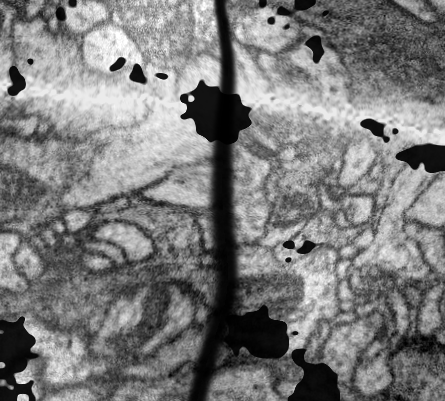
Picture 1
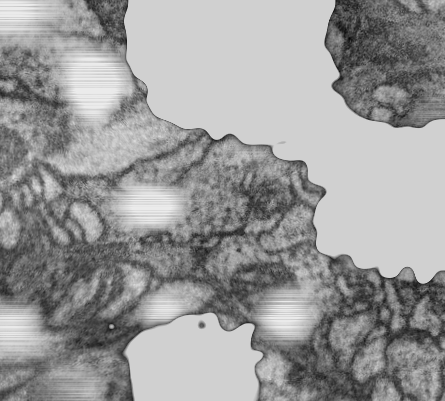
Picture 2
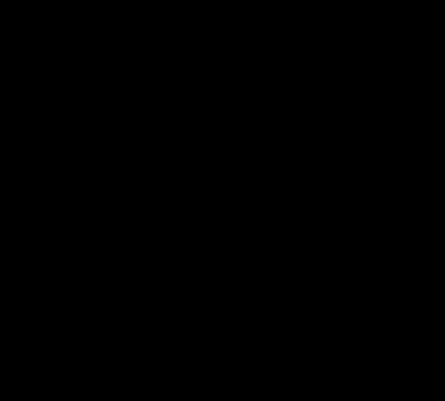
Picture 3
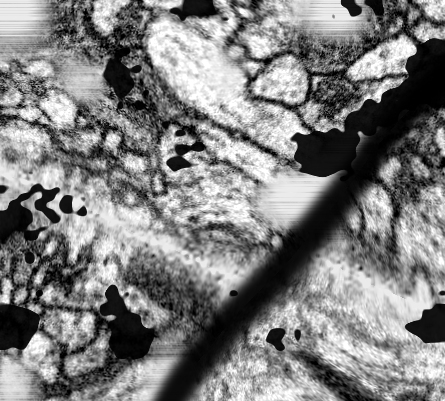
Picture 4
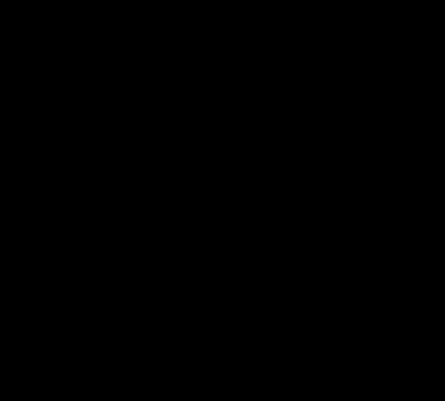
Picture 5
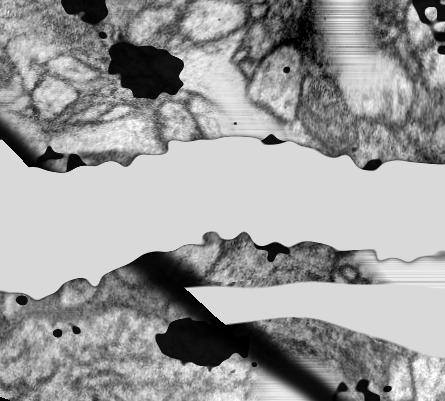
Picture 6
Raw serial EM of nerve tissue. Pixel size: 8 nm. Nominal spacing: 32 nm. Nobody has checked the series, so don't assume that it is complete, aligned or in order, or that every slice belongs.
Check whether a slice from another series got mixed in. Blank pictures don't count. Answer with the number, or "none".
none

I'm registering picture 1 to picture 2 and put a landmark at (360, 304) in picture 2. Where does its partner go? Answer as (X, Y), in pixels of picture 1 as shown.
(362, 307)

